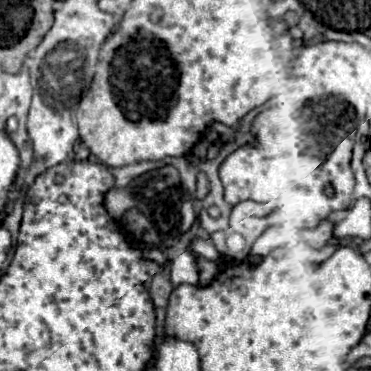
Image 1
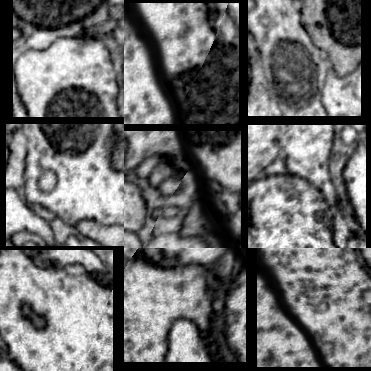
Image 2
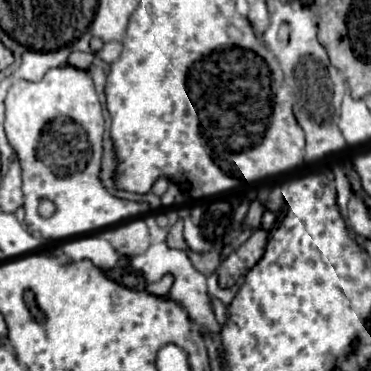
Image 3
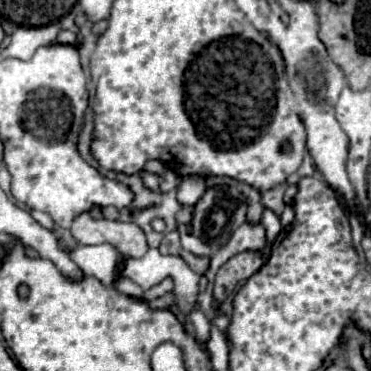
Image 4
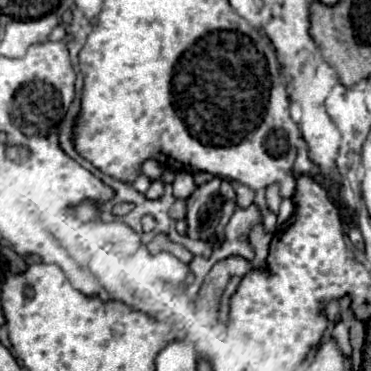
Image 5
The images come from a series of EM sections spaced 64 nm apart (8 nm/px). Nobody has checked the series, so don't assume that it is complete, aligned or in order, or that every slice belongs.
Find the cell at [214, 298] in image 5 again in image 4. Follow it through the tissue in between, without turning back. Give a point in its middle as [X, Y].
[241, 267]

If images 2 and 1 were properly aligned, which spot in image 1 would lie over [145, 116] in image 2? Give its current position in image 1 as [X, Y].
[235, 97]

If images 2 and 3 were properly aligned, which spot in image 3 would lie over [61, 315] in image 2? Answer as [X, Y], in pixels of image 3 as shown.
[66, 308]

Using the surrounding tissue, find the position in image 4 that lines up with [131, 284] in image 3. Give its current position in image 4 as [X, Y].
[129, 287]

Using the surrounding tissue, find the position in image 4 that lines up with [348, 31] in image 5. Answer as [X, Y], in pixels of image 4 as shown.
[356, 36]

